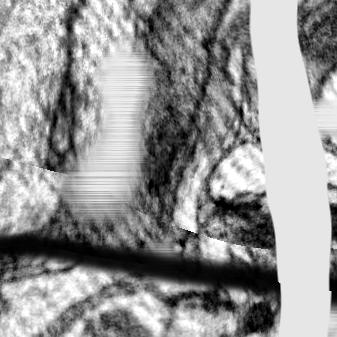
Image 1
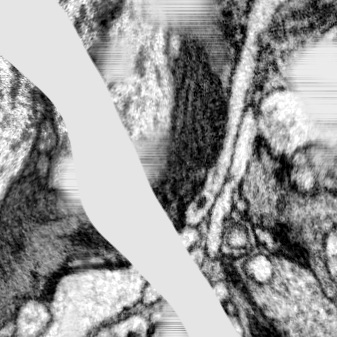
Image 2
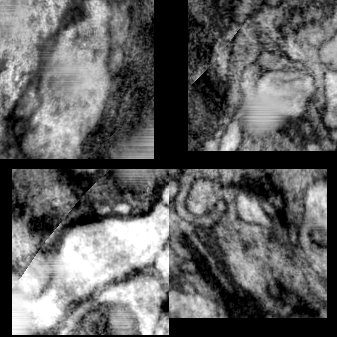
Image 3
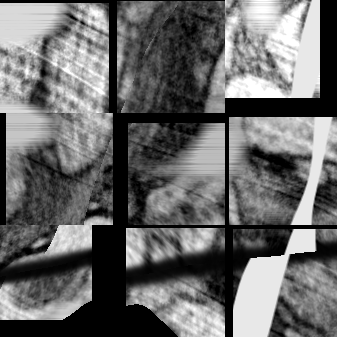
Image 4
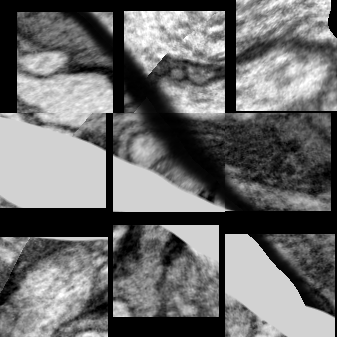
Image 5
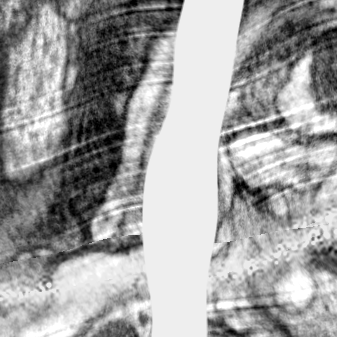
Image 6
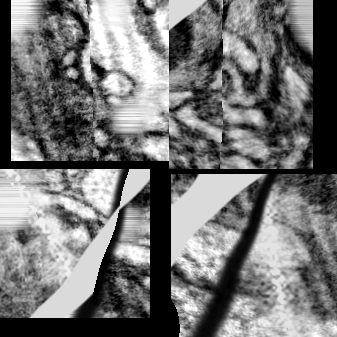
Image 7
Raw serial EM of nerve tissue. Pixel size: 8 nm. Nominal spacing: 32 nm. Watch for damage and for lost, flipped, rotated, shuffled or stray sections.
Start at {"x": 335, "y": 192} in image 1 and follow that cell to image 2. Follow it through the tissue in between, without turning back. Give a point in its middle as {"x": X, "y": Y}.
{"x": 298, "y": 168}

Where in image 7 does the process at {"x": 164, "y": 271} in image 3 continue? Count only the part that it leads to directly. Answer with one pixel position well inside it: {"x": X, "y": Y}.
{"x": 244, "y": 141}

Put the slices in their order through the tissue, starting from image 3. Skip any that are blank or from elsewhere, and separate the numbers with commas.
3, 5, 2, 6, 4, 7, 1

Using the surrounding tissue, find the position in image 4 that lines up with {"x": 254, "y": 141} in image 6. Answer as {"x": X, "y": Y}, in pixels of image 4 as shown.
{"x": 249, "y": 87}

